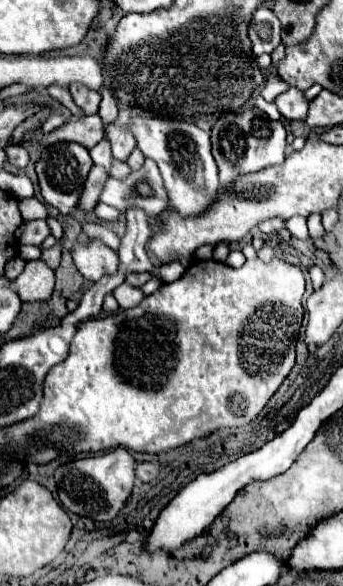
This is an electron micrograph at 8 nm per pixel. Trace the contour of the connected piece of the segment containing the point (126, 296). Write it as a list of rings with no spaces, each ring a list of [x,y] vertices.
[[[123,282],[121,286],[117,286],[117,288],[113,290],[113,296],[115,296],[115,300],[119,302],[119,306],[121,306],[123,310],[133,308],[133,306],[137,306],[137,304],[143,300],[143,292],[141,292],[139,288],[131,286],[129,282]]]

